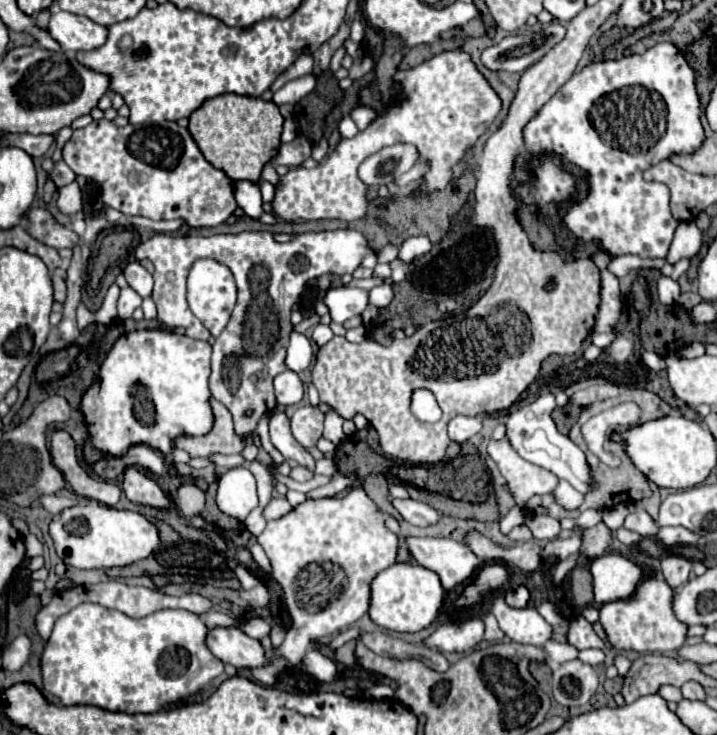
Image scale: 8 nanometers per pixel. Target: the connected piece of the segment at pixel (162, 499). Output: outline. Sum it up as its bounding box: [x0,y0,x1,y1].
[122,467,172,509]

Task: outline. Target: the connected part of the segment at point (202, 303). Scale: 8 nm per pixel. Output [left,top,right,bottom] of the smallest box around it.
[188,259,236,335]

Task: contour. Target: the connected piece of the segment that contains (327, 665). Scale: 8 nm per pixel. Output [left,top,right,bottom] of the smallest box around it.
[304,651,336,683]

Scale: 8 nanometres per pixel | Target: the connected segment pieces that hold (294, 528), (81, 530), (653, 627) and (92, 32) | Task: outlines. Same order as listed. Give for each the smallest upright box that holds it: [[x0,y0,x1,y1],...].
[[258,487,398,665],[50,505,160,569],[600,577,688,653],[48,9,106,51]]

